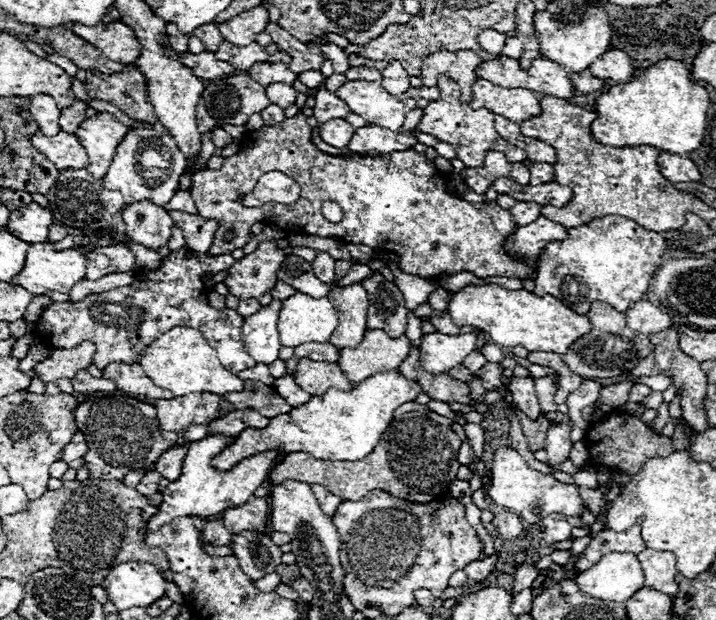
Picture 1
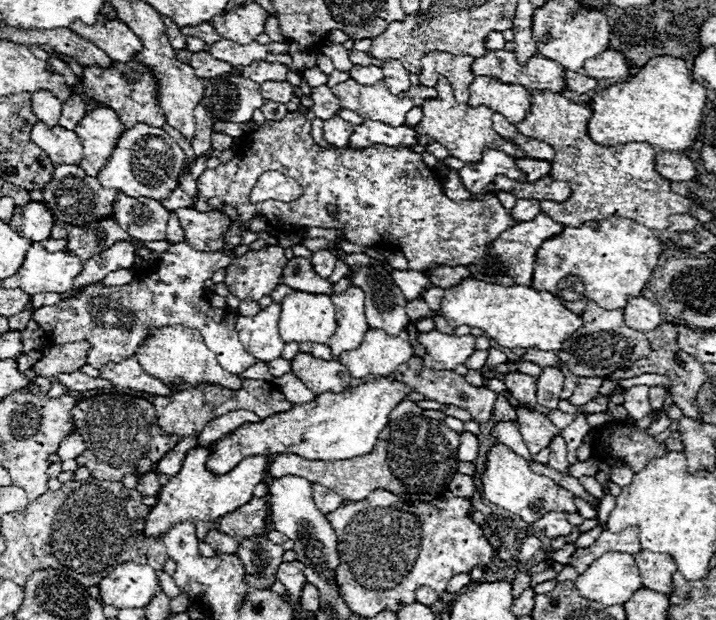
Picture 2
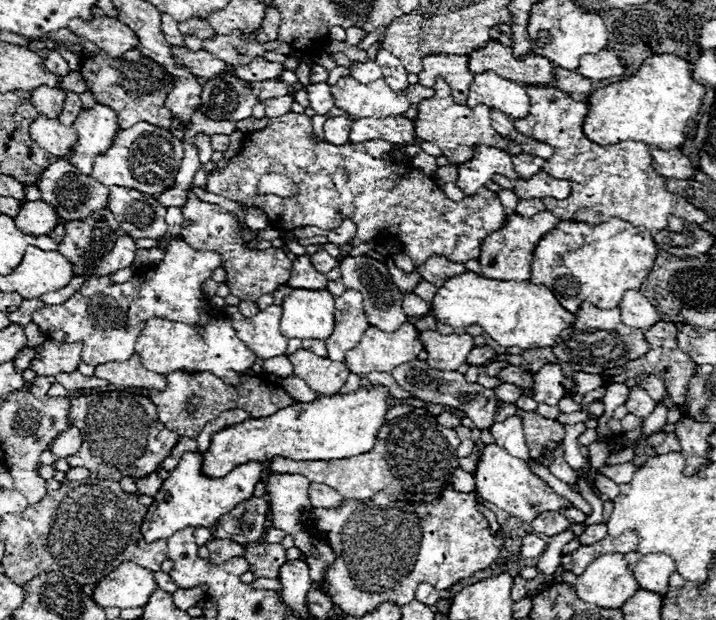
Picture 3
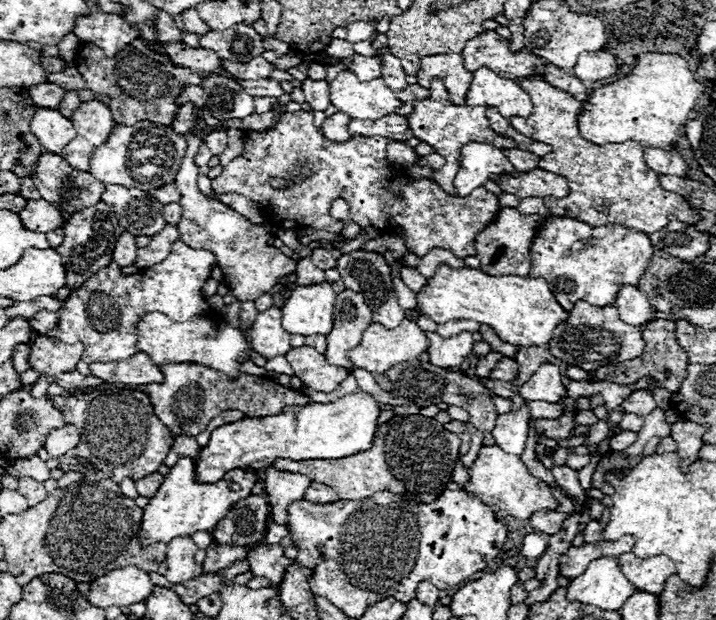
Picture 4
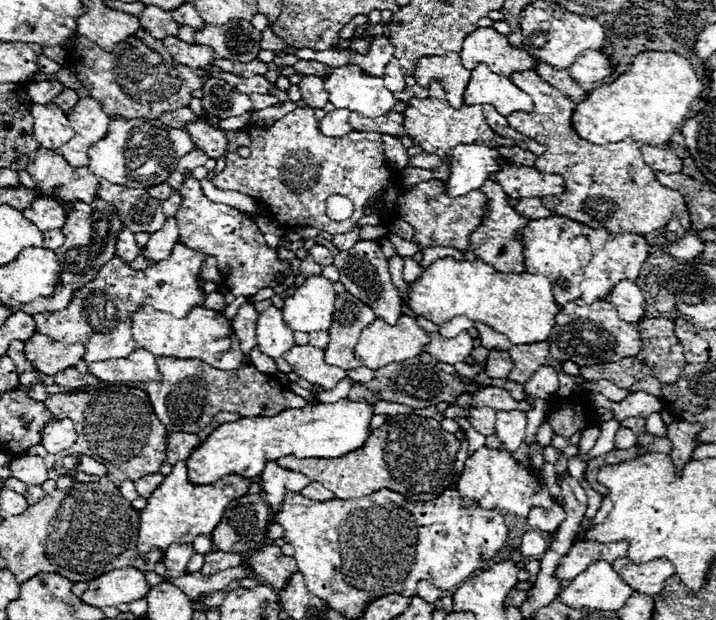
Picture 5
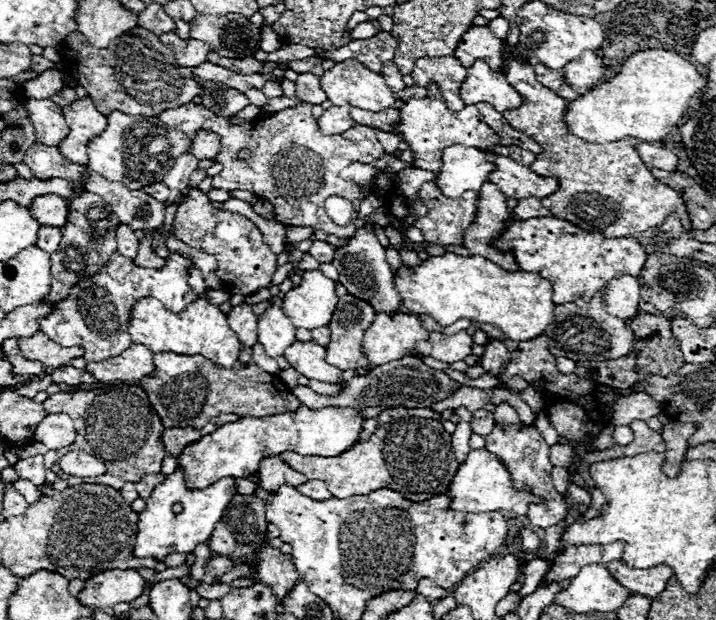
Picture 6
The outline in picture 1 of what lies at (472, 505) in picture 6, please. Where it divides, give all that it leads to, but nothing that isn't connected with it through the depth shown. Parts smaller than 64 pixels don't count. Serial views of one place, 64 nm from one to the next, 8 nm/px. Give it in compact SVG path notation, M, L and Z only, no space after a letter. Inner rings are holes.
M514 448L496 450L494 462L490 468L490 478L492 480L490 480L488 496L496 504L516 512L528 524L538 524L542 518L550 514L564 514L564 516L580 518L586 506L584 500L580 498L576 484L564 484L564 482L558 482L552 474L542 474L538 470L532 470Z

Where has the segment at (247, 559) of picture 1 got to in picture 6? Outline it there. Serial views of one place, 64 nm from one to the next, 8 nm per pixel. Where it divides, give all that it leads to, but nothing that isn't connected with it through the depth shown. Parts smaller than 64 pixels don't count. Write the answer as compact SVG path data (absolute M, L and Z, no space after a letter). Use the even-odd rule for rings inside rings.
M264 548L256 554L256 572L258 580L270 586L278 598L286 596L298 580L298 572L292 566L290 556L282 554L278 548Z

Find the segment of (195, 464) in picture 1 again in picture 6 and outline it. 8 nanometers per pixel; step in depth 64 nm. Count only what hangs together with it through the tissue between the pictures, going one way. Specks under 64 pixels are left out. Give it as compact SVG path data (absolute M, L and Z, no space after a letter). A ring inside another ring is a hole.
M178 466L158 488L154 488L152 496L146 500L146 508L140 512L138 520L138 536L136 536L136 546L134 546L134 556L136 558L146 558L152 556L156 560L164 560L170 552L186 552L190 554L196 544L206 542L218 520L222 518L222 510L226 504L232 500L236 494L236 480L232 476L218 480L216 484L210 484L202 490L190 490L184 482L184 472ZM174 504L182 506L182 512L174 512Z

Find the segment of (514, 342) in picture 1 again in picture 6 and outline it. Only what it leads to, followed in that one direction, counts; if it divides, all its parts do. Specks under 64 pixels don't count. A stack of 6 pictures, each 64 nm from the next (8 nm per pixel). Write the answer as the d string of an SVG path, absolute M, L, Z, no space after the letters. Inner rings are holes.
M444 254L424 260L418 268L402 266L394 278L402 304L412 314L428 314L438 324L450 326L458 318L494 324L508 338L522 342L544 334L554 320L552 284L538 274L506 272L482 256Z

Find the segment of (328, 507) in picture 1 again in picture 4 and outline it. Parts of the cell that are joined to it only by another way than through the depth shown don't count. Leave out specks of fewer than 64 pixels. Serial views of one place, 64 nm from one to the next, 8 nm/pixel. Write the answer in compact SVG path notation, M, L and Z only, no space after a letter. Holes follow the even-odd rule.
M312 482L310 488L306 488L304 498L314 504L334 504L340 500L340 496L332 488L326 488L326 484L320 484L320 482Z

